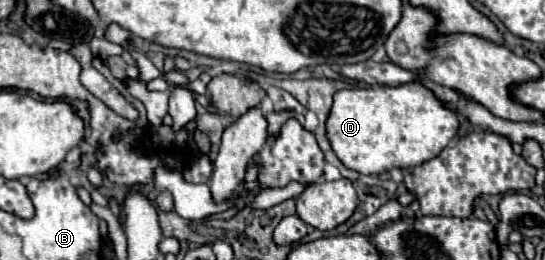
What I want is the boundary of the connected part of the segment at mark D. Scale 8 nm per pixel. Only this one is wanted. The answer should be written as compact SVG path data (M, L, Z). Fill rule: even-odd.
M412 79L410 83L404 85L374 85L374 87L364 87L364 89L344 89L338 91L334 97L332 113L326 123L328 139L338 155L338 159L352 171L364 173L364 175L378 175L384 171L390 171L394 167L408 169L412 165L420 165L436 153L440 153L456 135L458 135L458 113L452 111L444 101L436 97L434 91L430 91L420 79Z

